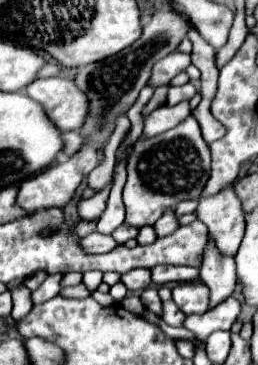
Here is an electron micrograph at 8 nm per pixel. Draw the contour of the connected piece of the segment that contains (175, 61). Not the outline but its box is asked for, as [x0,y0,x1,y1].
[150,53,192,87]

